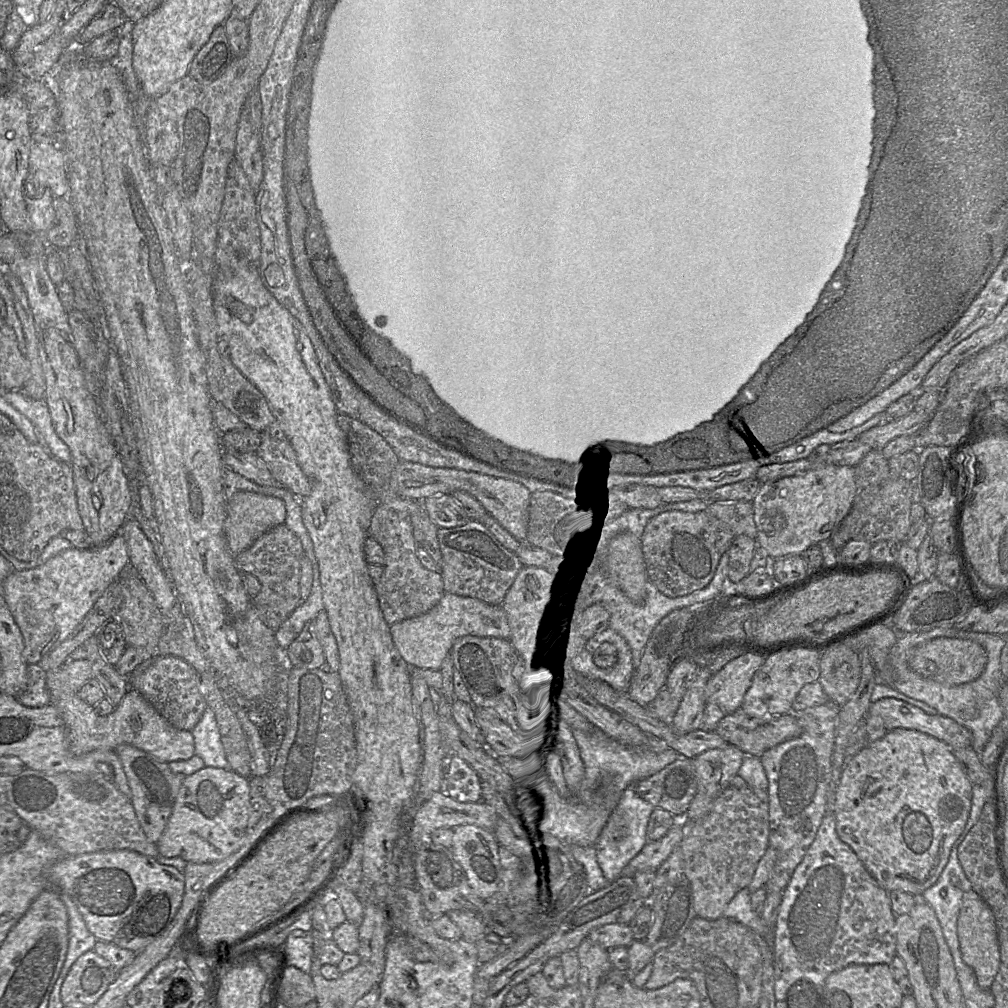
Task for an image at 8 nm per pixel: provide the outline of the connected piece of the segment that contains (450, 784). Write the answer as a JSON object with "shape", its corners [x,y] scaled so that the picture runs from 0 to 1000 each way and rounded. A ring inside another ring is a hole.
{"shape":[[[449,748],[444,754],[438,785],[456,796],[473,796],[477,792],[477,775],[460,753]]]}

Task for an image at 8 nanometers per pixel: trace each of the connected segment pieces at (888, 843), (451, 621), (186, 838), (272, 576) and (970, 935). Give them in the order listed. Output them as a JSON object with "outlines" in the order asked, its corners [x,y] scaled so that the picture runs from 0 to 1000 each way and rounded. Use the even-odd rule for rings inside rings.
{"outlines":[[[[896,722],[883,724],[877,731],[860,738],[853,746],[839,754],[829,781],[826,799],[830,827],[834,834],[848,845],[861,866],[870,874],[873,880],[881,885],[890,883],[908,890],[914,890],[921,881],[931,874],[940,856],[946,836],[957,821],[964,799],[964,780],[945,745],[937,736],[909,724]]],[[[441,588],[423,608],[387,620],[387,628],[392,642],[406,661],[436,665],[453,634],[463,630],[503,634],[506,632],[506,622],[498,600],[487,600],[473,593]]],[[[205,761],[185,770],[175,790],[166,818],[155,836],[157,847],[179,850],[186,856],[212,856],[229,848],[243,828],[248,804],[248,772],[223,763]]],[[[281,519],[259,531],[246,545],[232,552],[235,564],[253,571],[259,585],[251,591],[259,615],[273,628],[298,599],[299,555],[303,550],[297,534]]],[[[966,884],[958,885],[949,915],[954,951],[965,961],[968,974],[975,982],[982,982],[992,960],[992,939],[987,910],[982,900]]]]}

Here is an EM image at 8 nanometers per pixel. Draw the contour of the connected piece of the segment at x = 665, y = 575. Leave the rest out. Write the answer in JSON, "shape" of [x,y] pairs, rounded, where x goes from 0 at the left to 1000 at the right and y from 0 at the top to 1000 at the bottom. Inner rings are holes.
{"shape":[[[700,506],[690,509],[661,507],[647,513],[635,533],[643,576],[658,590],[671,593],[699,583],[728,530],[721,520]]]}

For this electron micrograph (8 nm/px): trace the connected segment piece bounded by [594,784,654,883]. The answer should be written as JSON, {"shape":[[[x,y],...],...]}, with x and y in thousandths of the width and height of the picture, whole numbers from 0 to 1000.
{"shape":[[[628,778],[617,786],[612,799],[605,807],[589,838],[594,860],[605,876],[616,869],[617,863],[643,835],[642,819],[648,804],[649,801],[629,785]]]}

